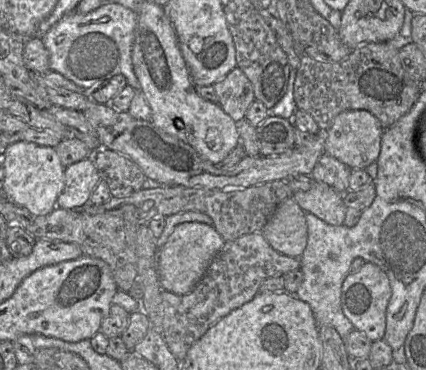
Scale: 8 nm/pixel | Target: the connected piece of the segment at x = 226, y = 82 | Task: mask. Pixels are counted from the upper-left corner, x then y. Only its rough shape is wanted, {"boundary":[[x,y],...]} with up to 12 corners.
{"boundary":[[238,67],[213,84],[217,103],[235,122],[255,101]]}

